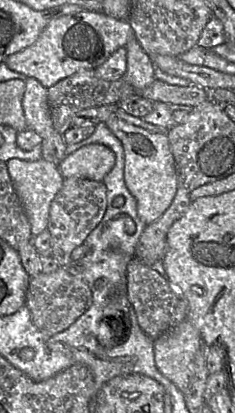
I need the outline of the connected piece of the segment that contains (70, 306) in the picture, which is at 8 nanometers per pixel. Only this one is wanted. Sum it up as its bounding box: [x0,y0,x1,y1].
[26,266,92,336]

